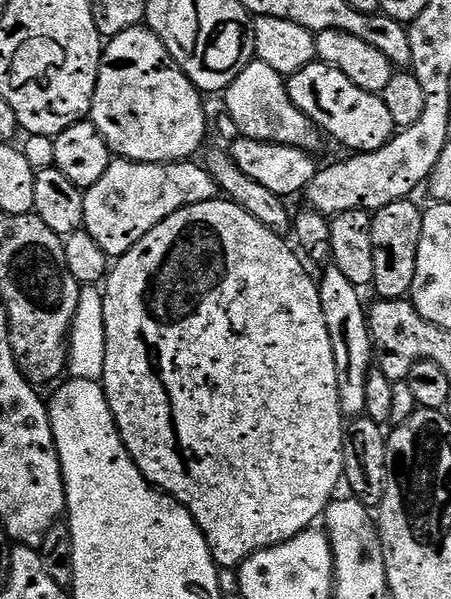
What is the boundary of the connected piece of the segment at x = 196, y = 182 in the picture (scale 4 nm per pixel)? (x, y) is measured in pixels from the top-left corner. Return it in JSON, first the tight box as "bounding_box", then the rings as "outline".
{"bounding_box":[84,159,218,258],"outline":[[[113,159],[106,174],[84,192],[84,227],[91,238],[109,258],[124,256],[154,226],[170,214],[186,206],[217,199],[218,189],[214,178],[203,163],[171,160],[168,164],[143,164],[137,160]]]}

